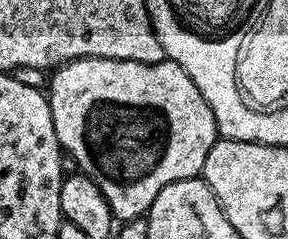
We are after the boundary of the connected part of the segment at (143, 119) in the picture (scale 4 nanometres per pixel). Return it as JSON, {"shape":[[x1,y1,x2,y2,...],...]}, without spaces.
{"shape":[[76,58,73,62,67,62,64,66,58,66,52,71,53,79,49,82,47,97,49,107,51,108,51,120,55,124,55,136,59,140,62,151,66,155,73,157,73,162,78,171,87,175,91,181,103,192,107,204,111,208,114,219,121,222,130,222,133,218,139,218,148,215,151,204,167,184,178,182,184,178,195,178,201,174,203,164,207,160,207,152,219,140,215,116,211,108,207,108,207,100,203,100,203,92,195,88,195,80,179,68,179,64,171,61,157,62,155,64,143,64,142,62,132,62,123,60,117,62,114,58]]}

